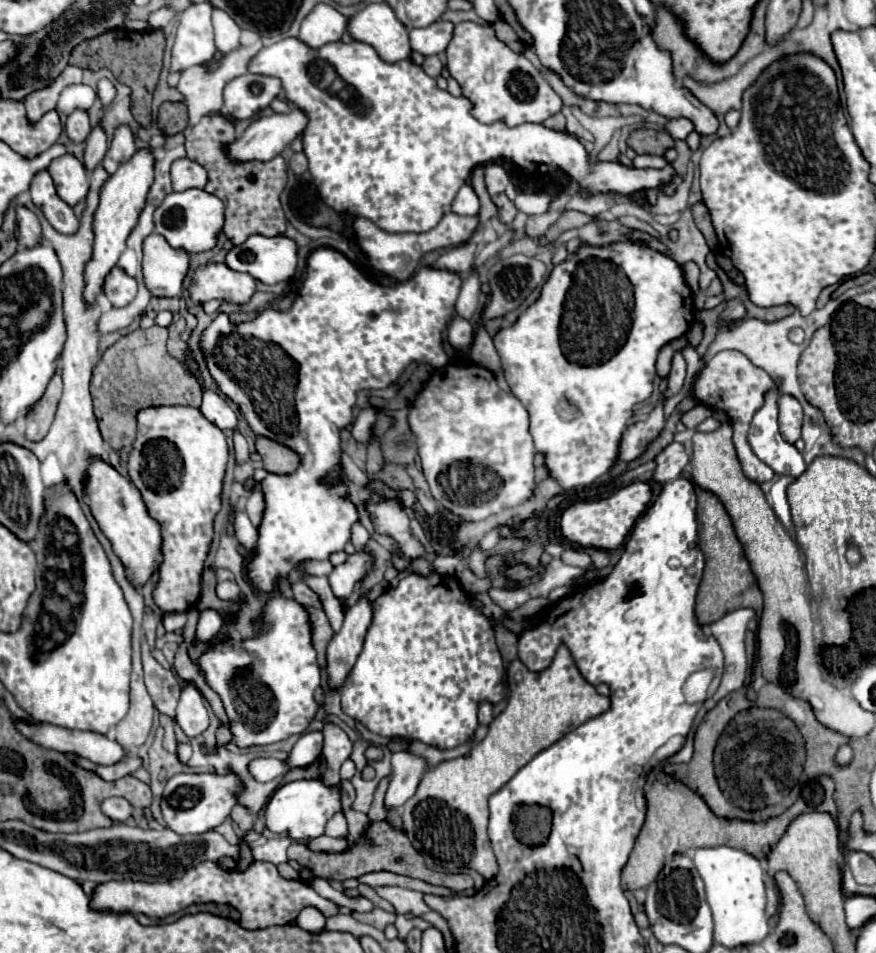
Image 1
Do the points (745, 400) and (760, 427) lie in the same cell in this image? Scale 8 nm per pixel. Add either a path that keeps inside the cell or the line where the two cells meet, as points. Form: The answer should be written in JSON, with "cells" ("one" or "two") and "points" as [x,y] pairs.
{"cells":"two","points":[[774,390],[767,392],[763,407],[753,416],[747,440],[755,456],[765,462],[767,466],[770,466],[776,475]]}

